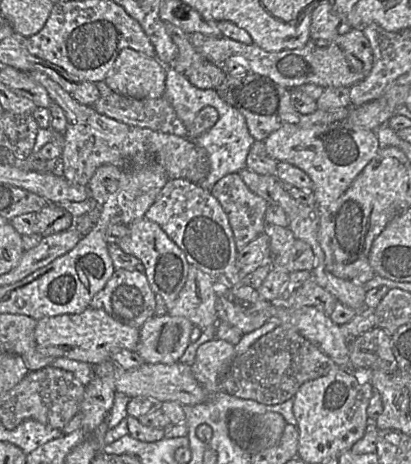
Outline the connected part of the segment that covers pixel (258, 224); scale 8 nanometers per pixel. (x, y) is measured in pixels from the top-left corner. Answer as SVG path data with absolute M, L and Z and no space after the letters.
M239 173L225 175L210 189L211 194L219 201L228 216L238 250L264 233L264 215L269 203L251 191L244 183Z

